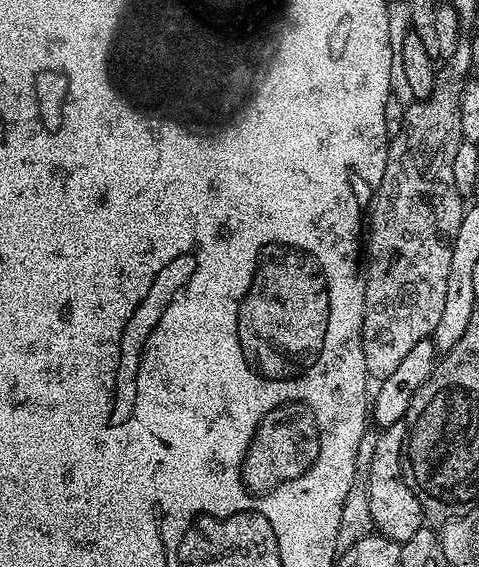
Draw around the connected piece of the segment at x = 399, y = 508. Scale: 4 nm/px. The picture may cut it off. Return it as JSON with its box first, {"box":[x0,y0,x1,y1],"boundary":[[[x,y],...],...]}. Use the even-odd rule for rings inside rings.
{"box":[369,423,426,542],"boundary":[[[404,423],[392,424],[377,432],[375,454],[371,457],[371,470],[369,471],[369,509],[373,519],[374,529],[380,535],[404,542],[415,534],[426,523],[425,511],[421,508],[419,498],[407,486],[405,477],[401,474],[401,457],[405,450]]]}

